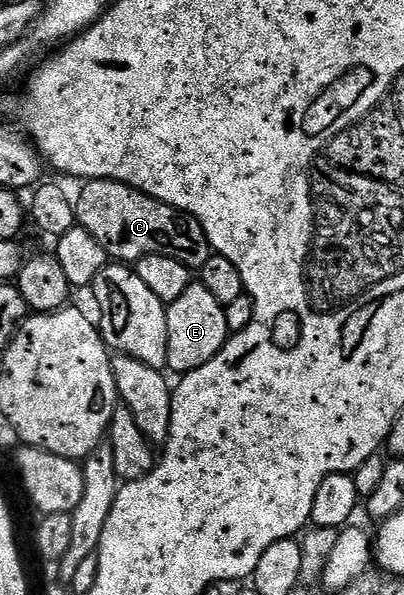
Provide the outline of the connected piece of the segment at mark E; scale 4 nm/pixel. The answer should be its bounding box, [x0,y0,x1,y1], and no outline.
[165,282,230,374]

